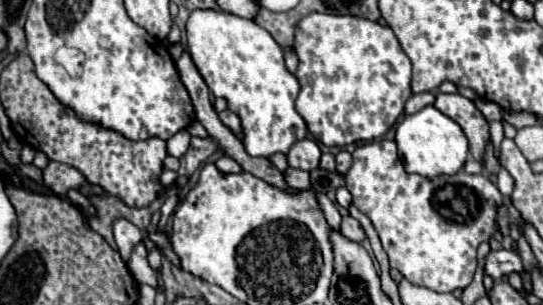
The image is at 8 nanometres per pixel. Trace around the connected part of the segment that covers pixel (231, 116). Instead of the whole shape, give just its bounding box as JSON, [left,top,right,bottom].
[219,109,241,139]

